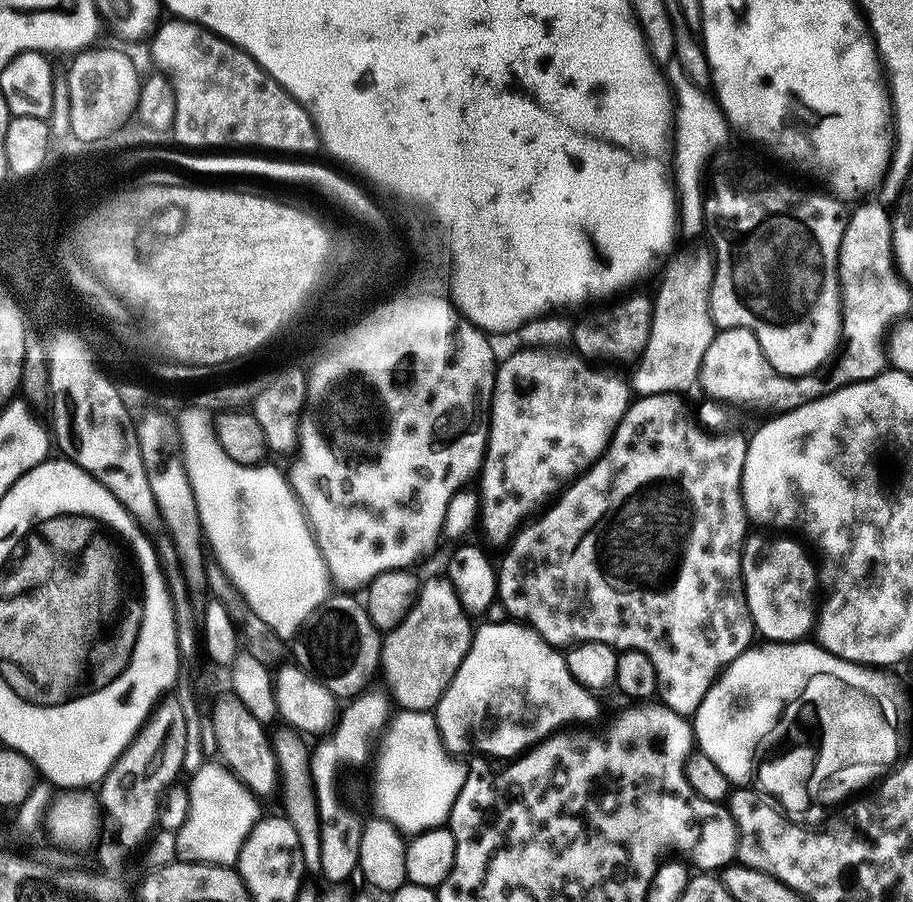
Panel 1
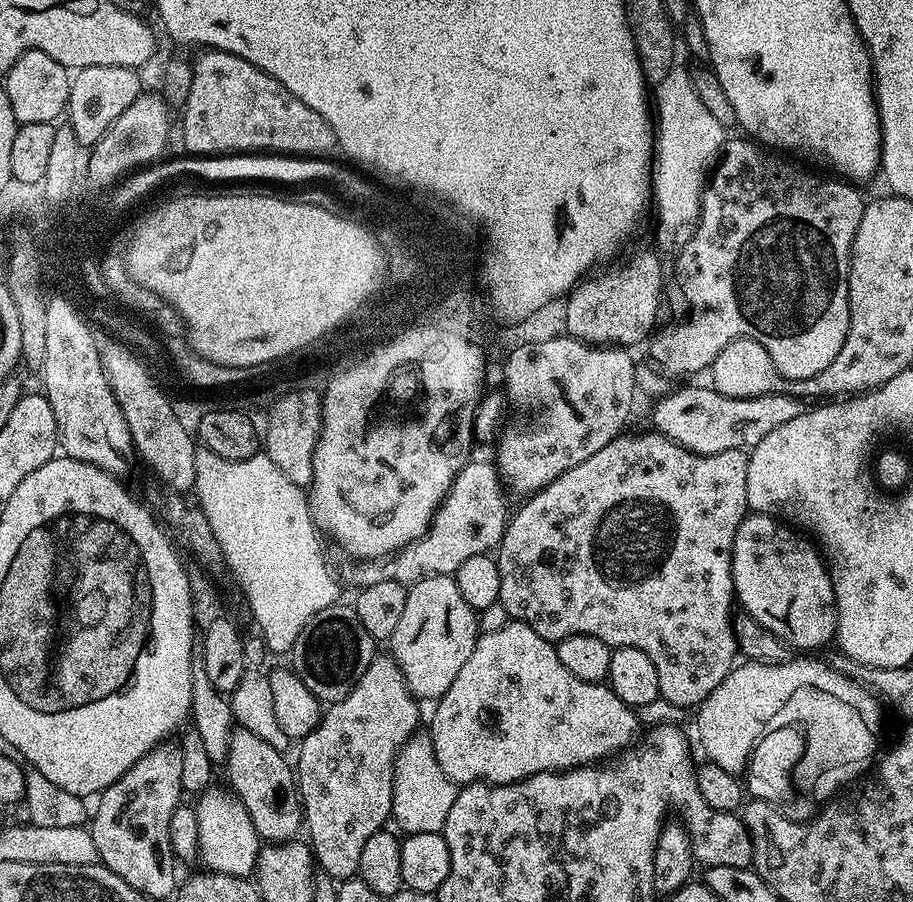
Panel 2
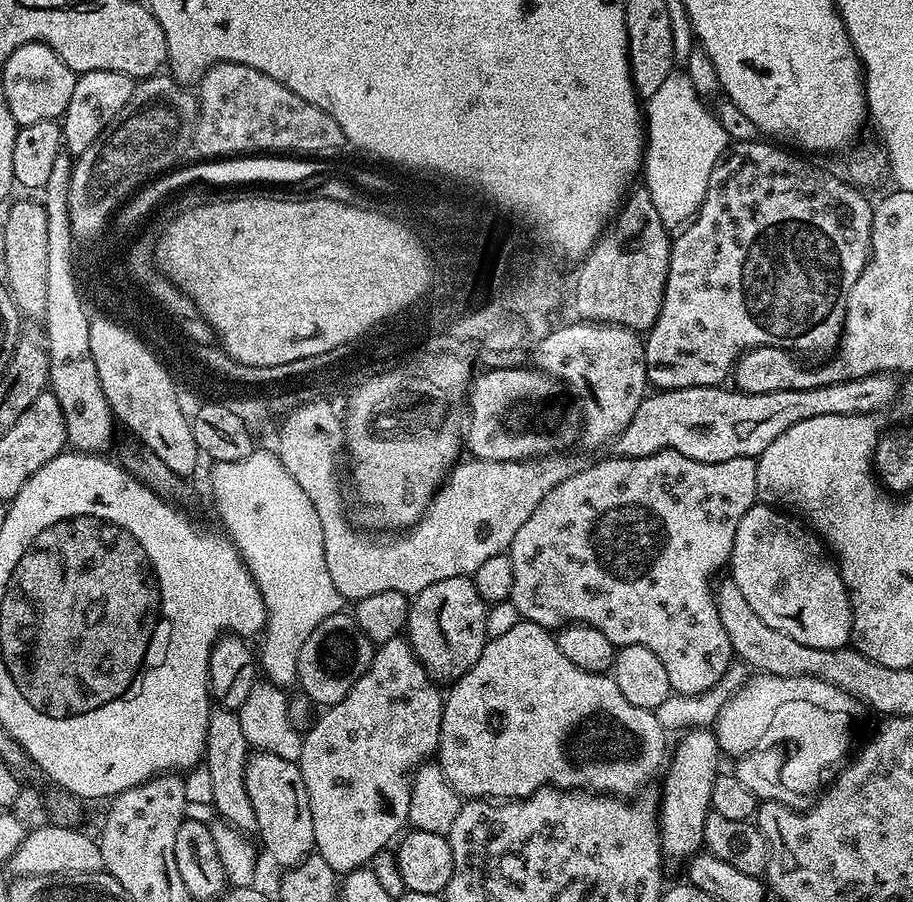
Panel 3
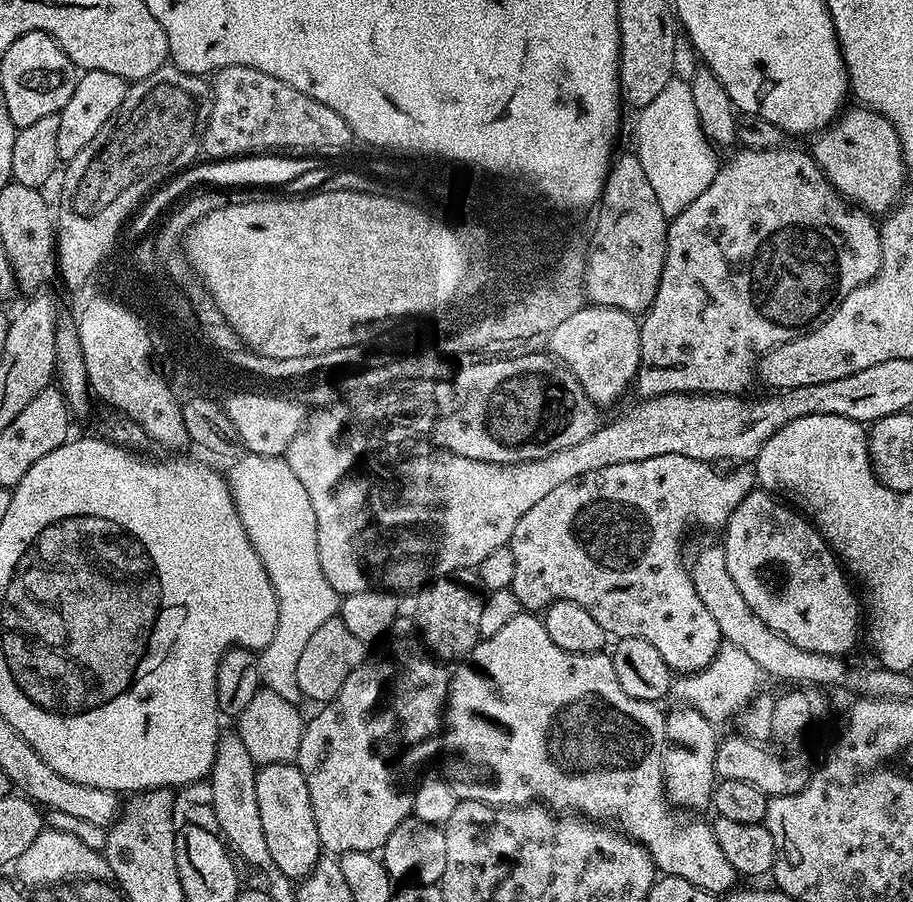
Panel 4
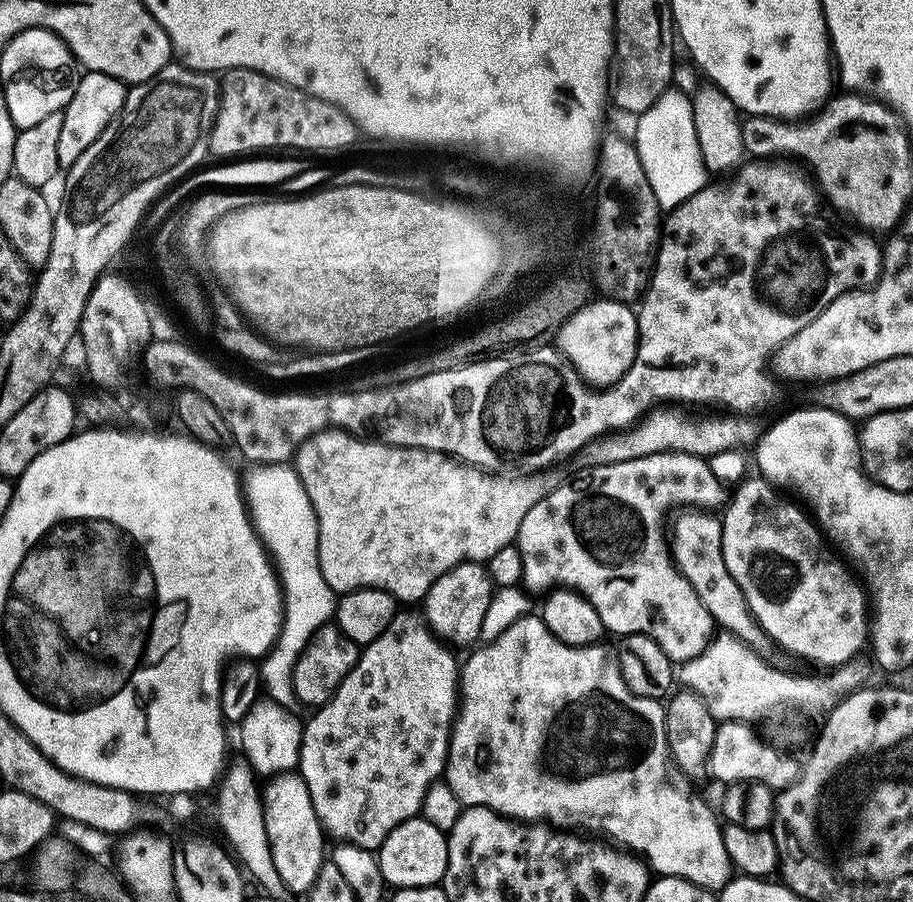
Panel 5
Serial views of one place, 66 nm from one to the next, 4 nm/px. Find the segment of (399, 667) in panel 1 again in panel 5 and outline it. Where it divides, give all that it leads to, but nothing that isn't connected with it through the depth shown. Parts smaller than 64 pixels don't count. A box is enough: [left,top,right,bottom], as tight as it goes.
[422,563,494,645]

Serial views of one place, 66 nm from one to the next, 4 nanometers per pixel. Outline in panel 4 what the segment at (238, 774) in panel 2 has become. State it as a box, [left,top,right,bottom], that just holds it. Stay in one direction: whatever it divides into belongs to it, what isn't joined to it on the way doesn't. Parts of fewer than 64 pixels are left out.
[256,763,322,882]

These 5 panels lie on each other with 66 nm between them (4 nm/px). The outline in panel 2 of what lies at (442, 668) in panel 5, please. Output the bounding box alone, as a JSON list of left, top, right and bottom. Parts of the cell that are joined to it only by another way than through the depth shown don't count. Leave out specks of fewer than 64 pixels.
[298,655,420,882]

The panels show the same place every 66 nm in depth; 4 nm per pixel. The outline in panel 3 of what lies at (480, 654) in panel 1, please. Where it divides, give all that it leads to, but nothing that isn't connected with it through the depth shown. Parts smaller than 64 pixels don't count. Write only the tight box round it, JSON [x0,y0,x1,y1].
[438,620,666,798]

